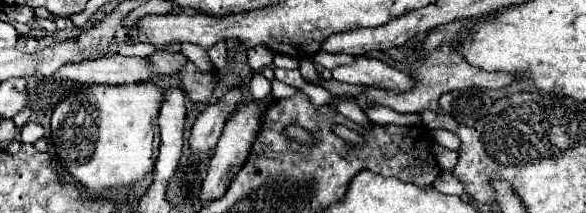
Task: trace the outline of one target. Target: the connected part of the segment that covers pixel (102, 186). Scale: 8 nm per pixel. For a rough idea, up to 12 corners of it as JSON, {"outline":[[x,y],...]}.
{"outline":[[76,85],[52,143],[90,193],[156,163],[164,89]]}

